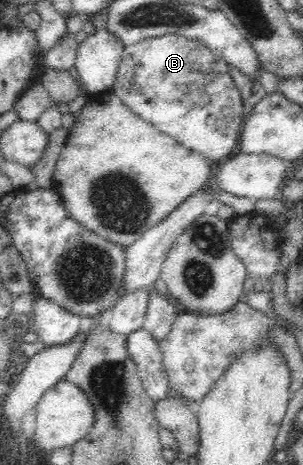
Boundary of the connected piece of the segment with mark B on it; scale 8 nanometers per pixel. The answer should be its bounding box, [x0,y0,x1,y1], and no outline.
[111,34,244,164]

